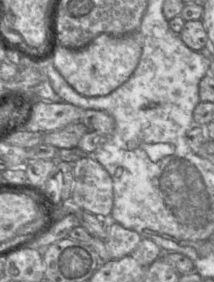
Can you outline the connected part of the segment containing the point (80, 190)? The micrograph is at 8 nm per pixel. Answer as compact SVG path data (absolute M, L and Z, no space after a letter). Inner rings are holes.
M92 155L73 163L74 184L71 206L103 219L109 219L113 208L113 181L106 169Z

